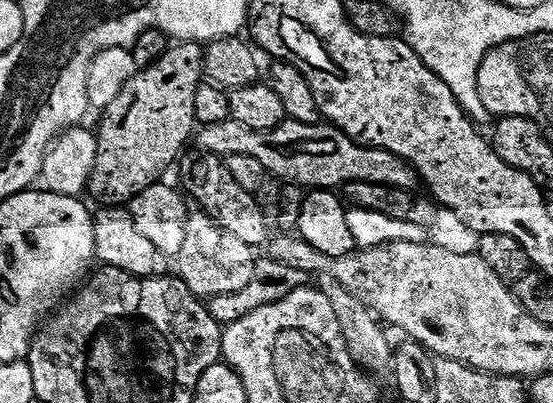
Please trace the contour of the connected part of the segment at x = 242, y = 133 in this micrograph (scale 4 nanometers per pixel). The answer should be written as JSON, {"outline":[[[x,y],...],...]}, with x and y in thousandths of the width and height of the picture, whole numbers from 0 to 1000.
{"outline":[[[416,295],[400,305],[365,313],[356,330],[358,367],[387,390],[405,395],[421,385],[450,385],[465,395],[488,437],[512,454],[546,464],[555,474],[571,469],[611,471],[644,449],[646,454],[689,454],[703,464],[749,471],[754,432],[740,402],[694,370],[647,360],[631,335],[597,305],[559,305],[515,298],[486,325],[458,325]]]}

